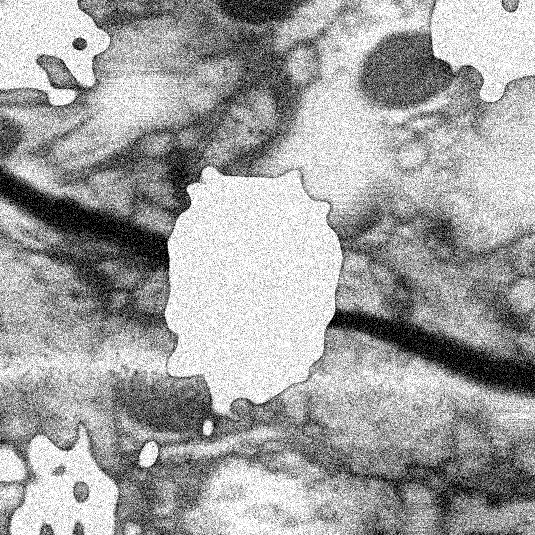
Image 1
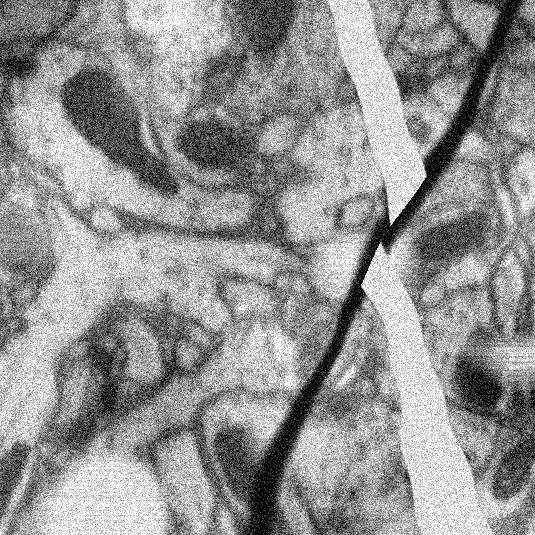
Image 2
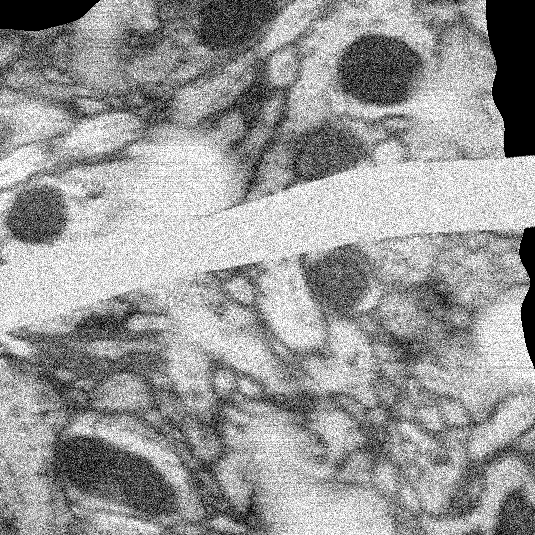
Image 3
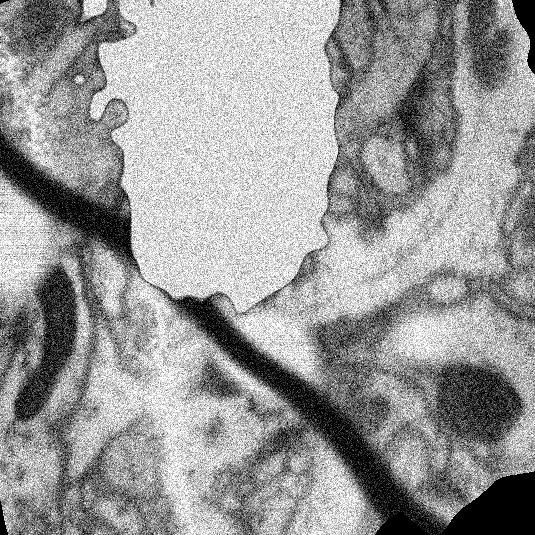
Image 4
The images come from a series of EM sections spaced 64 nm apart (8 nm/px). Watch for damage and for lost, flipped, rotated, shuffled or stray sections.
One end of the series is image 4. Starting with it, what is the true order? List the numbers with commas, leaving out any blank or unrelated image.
4, 2, 1, 3

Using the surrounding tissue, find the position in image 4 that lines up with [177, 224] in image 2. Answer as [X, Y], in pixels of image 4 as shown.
[380, 315]

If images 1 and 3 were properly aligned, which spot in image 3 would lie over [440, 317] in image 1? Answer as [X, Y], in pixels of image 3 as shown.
[437, 369]

